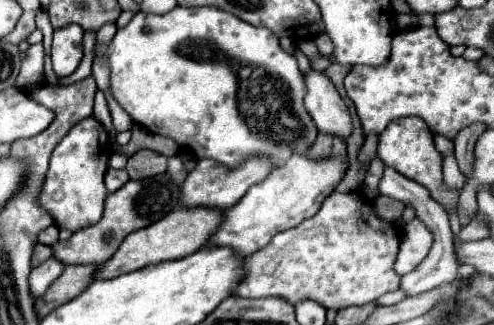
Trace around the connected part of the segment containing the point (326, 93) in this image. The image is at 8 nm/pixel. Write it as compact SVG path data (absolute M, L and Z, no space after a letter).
M314 69L308 71L304 79L308 87L304 105L318 131L324 135L340 135L340 139L348 141L352 135L352 119L334 83L324 73Z

